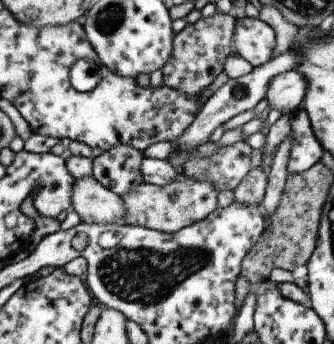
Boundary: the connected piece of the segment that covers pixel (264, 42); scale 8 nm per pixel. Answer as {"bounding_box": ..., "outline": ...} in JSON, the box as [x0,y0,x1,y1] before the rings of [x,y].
{"bounding_box":[233,18,276,67],"outline":[[[237,18],[233,34],[234,52],[253,67],[266,64],[272,58],[276,44],[274,29],[260,18]]]}

